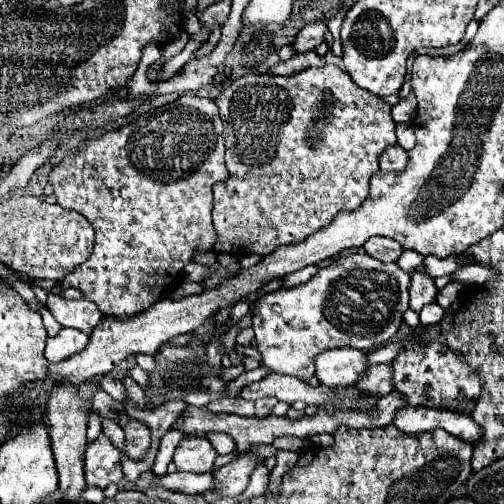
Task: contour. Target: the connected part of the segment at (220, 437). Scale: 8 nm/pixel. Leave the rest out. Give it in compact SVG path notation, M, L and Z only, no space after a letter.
M209 434L207 436L213 444L213 448L219 452L219 454L231 454L235 450L235 440L227 434Z

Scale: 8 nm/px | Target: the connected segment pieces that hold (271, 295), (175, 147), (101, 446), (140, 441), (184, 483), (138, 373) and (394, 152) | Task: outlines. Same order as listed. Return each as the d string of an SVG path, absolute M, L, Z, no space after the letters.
M351 254L351 256L339 256L333 260L331 266L327 268L321 268L309 282L305 284L299 284L299 286L293 286L293 288L279 288L275 292L267 292L265 296L257 298L255 302L251 302L251 320L253 320L253 332L255 332L255 346L257 350L261 352L263 360L261 360L261 366L267 366L271 372L277 372L277 374L291 374L291 376L299 376L299 378L307 378L307 376L313 376L313 358L325 350L333 350L333 348L343 348L343 346L351 346L351 348L357 348L357 350L373 350L377 346L383 346L387 344L399 330L401 322L403 322L403 312L409 308L409 274L403 272L397 264L383 264L379 260L375 260L373 256L369 254Z
M181 96L171 104L165 104L161 108L153 108L147 114L141 114L137 120L129 122L123 128L117 130L109 130L99 138L91 138L87 140L85 146L81 146L75 152L67 152L59 164L55 164L49 172L49 184L55 190L55 198L57 204L63 208L71 208L77 210L81 214L85 214L85 218L89 218L91 226L95 228L95 248L93 254L83 262L83 266L77 266L77 270L73 270L73 274L69 274L69 278L65 278L65 288L73 286L77 290L81 290L85 294L87 300L95 302L105 316L133 316L139 314L141 310L147 310L149 306L153 306L153 302L163 298L163 292L167 286L177 284L179 274L183 270L185 264L189 264L195 256L195 252L211 252L213 250L213 242L215 242L215 234L213 234L213 224L211 224L211 210L213 210L213 184L219 180L227 178L227 168L223 162L223 122L219 118L217 112L217 104L211 98L199 98L199 96Z
M99 434L97 440L87 444L85 450L85 480L91 486L105 488L111 482L123 480L121 452L113 446L107 434Z
M131 420L123 432L127 436L127 456L131 460L143 460L149 450L149 428L137 420Z
M173 472L157 478L157 486L181 494L201 494L213 486L211 474L191 474L191 472Z
M133 366L133 368L129 368L127 370L127 376L131 376L139 386L143 386L143 388L147 388L149 386L149 376L147 376L147 372L145 370L141 370L139 366Z
M389 146L379 156L379 168L381 170L403 170L407 162L407 152L401 146Z

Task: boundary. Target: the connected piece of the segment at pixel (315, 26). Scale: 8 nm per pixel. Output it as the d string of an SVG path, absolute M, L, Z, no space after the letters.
M309 22L309 24L305 24L301 30L299 30L299 34L295 36L295 40L293 40L293 52L309 52L309 50L315 50L321 42L325 42L325 24L321 22Z

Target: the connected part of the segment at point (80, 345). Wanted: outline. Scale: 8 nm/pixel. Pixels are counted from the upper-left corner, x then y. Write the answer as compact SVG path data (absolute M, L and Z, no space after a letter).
M63 328L55 338L47 338L47 346L45 346L45 358L47 362L61 362L73 354L77 354L77 350L83 350L87 346L89 336L81 330L73 330L73 328Z

